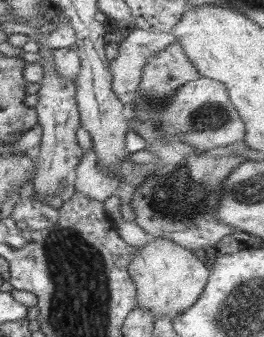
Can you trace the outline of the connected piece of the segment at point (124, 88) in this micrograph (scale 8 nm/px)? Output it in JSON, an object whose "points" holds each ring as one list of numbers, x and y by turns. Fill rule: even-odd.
{"points":[[133,28,119,44,118,54,109,62,113,74,113,91,128,104,139,92,143,68,153,54,176,42,171,32,150,32]]}

